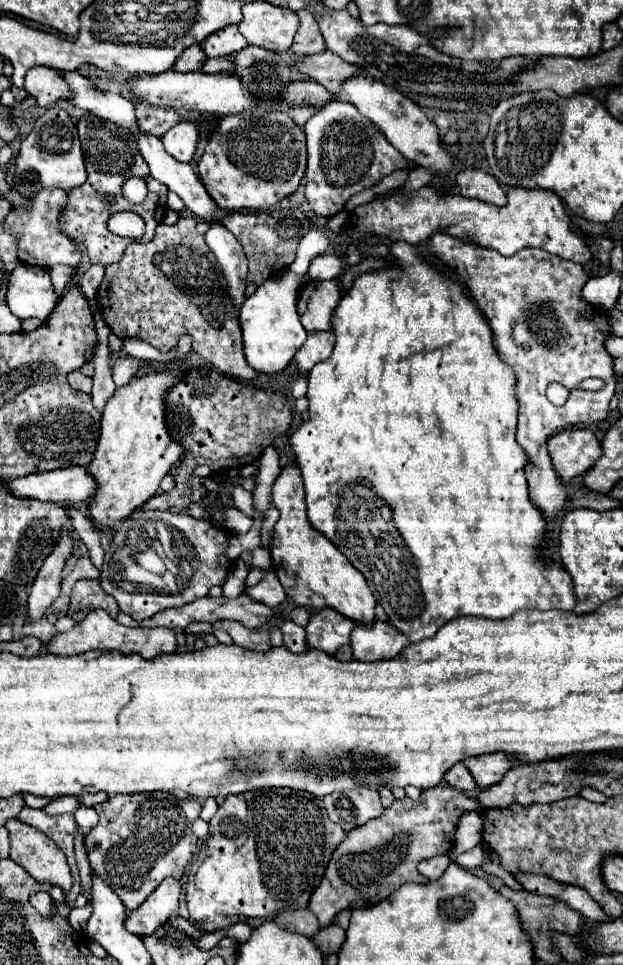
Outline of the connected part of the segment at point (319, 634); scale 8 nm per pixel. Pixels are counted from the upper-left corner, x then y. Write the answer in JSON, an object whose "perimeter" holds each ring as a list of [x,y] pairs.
{"perimeter":[[[321,609],[309,619],[307,631],[307,645],[325,651],[327,655],[335,655],[335,651],[349,643],[349,635],[353,631],[355,623],[351,619],[345,619],[333,609]]]}

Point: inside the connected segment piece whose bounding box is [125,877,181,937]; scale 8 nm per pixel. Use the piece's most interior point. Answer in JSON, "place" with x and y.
{"place":[162,904]}

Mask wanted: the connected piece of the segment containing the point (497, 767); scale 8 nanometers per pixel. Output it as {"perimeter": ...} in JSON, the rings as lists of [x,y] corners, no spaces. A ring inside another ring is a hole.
{"perimeter":[[[489,753],[489,755],[479,755],[479,757],[469,757],[463,763],[471,771],[479,789],[497,785],[505,777],[505,773],[511,769],[511,761],[507,759],[505,753]]]}

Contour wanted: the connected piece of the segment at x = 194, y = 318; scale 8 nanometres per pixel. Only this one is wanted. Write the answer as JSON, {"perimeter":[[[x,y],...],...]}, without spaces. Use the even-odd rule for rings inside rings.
{"perimeter":[[[181,217],[175,225],[159,225],[155,229],[155,237],[149,243],[131,243],[121,261],[113,263],[105,271],[105,279],[99,287],[97,301],[101,305],[101,313],[105,323],[117,337],[137,337],[159,351],[167,353],[175,347],[177,339],[183,333],[193,337],[193,349],[211,365],[215,365],[221,373],[229,377],[237,377],[243,381],[253,381],[255,371],[249,367],[243,355],[241,343],[241,327],[237,319],[237,311],[233,307],[227,283],[223,279],[223,271],[217,265],[213,251],[207,247],[203,235],[197,231],[197,221],[193,217]]]}

